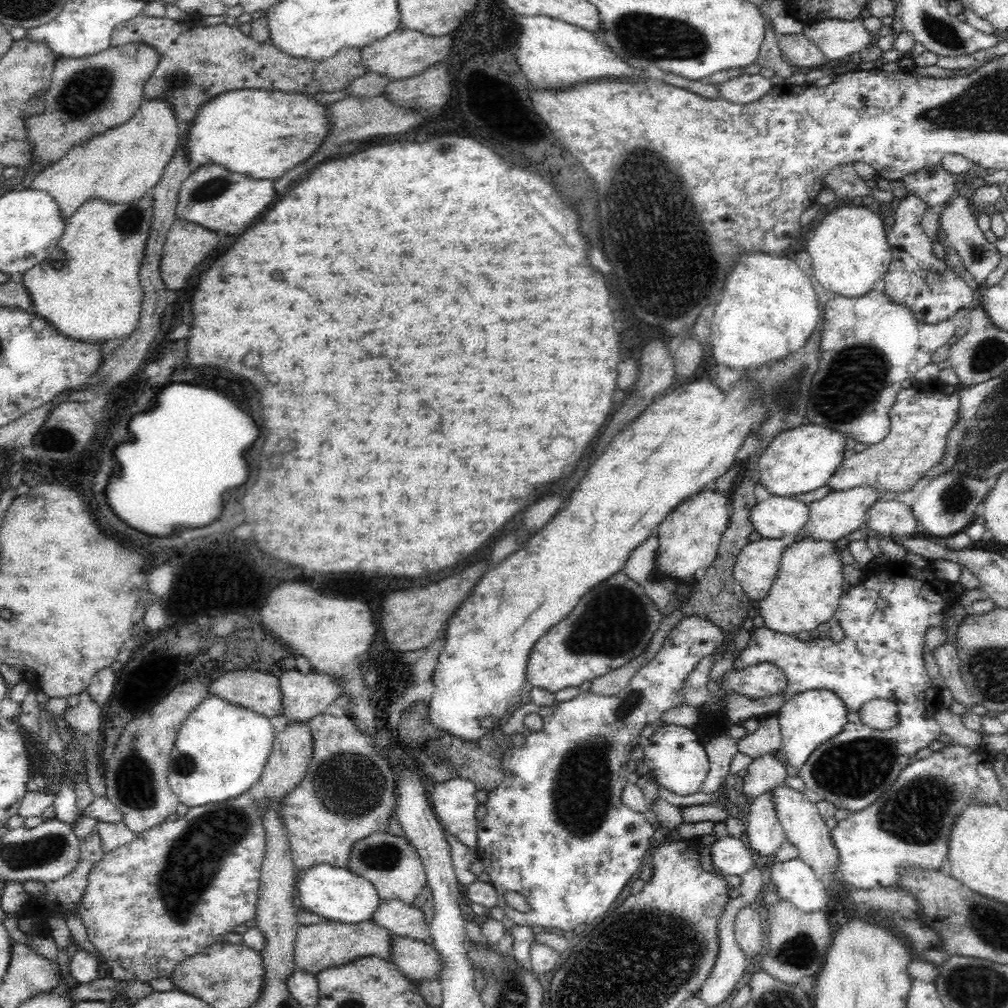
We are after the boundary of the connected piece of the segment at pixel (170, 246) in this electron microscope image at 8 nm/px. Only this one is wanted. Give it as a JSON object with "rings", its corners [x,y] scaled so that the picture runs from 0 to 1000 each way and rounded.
{"rings":[[[175,218],[169,226],[160,252],[159,270],[167,288],[179,288],[187,280],[187,272],[216,242],[214,230],[190,220]]]}

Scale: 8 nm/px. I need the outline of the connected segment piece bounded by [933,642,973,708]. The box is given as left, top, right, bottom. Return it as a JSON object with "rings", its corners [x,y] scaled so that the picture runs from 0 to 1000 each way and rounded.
{"rings":[[[939,637],[938,640],[929,644],[926,651],[938,678],[938,683],[943,686],[945,694],[954,700],[962,701],[965,698],[965,692],[952,668],[952,652],[949,650],[947,640]]]}

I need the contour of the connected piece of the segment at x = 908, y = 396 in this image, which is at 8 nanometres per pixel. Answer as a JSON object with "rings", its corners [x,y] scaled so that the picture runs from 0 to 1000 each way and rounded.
{"rings":[[[926,378],[921,381],[909,381],[903,386],[895,386],[884,401],[882,411],[882,428],[868,441],[861,441],[854,448],[847,449],[843,454],[837,455],[829,468],[821,475],[820,482],[824,486],[835,488],[845,484],[864,484],[878,493],[887,493],[895,488],[907,484],[917,472],[929,463],[940,444],[940,433],[942,427],[950,421],[952,409],[952,384],[948,382],[937,382],[933,378]]]}

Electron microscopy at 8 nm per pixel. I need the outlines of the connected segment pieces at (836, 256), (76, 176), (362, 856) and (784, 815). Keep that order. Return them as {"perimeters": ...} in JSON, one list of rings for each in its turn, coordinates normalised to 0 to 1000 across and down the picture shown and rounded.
{"perimeters":[[[[837,204],[831,206],[817,216],[807,229],[806,236],[801,237],[799,249],[805,256],[808,276],[824,294],[851,296],[865,288],[865,284],[875,277],[886,259],[885,247],[880,237],[880,228],[875,217],[859,205]]],[[[142,99],[134,114],[121,125],[69,148],[56,163],[40,170],[29,188],[47,190],[56,200],[63,221],[85,200],[100,198],[123,203],[149,193],[178,145],[180,125],[170,107],[158,99]]],[[[383,824],[368,825],[351,834],[342,859],[355,869],[366,873],[374,883],[377,894],[395,892],[407,899],[424,877],[421,856],[402,828]]],[[[776,775],[763,785],[765,797],[778,826],[790,841],[794,851],[804,858],[810,869],[826,868],[826,861],[830,858],[830,843],[824,836],[823,823],[818,818],[818,812],[811,805],[810,799],[806,797],[799,787],[792,785]]]]}

